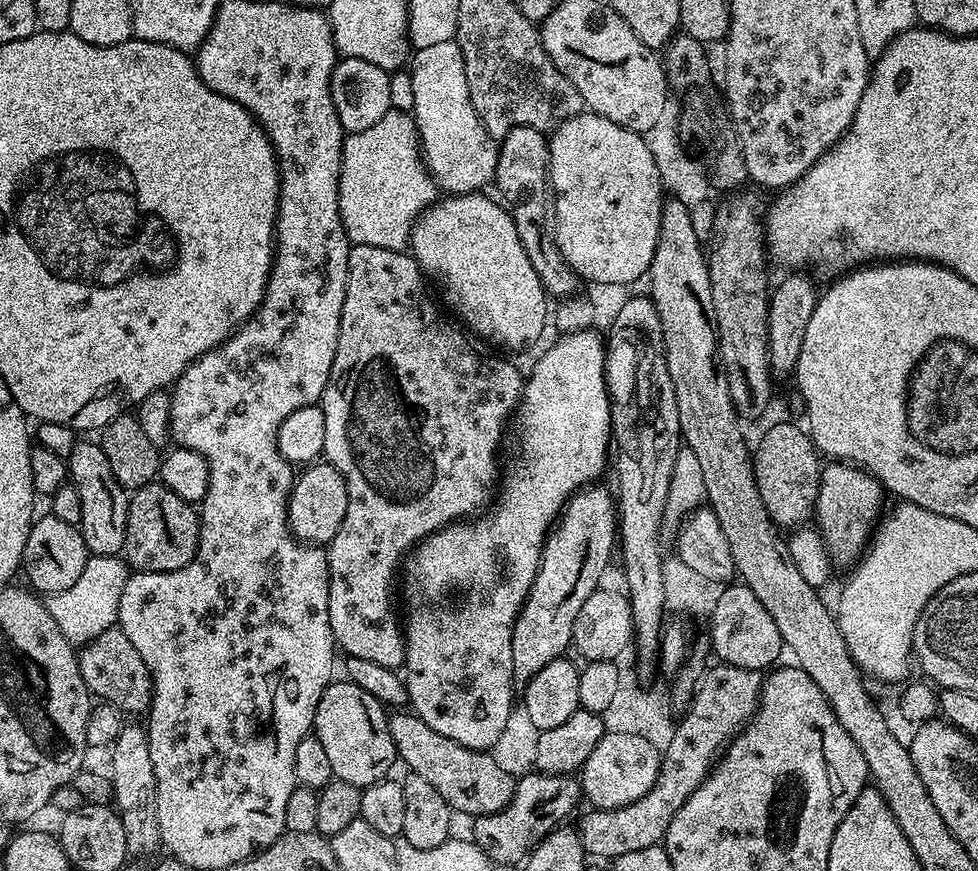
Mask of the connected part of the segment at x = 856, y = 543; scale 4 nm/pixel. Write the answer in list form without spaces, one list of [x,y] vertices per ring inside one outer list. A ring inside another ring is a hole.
[[[828,462],[823,465],[814,520],[833,565],[852,566],[859,561],[878,527],[877,521],[885,511],[884,496],[886,497],[884,485],[864,469],[844,462]]]

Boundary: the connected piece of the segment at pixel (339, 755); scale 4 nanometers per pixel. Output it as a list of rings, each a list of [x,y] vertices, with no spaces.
[[[350,679],[339,680],[329,684],[322,698],[318,698],[318,710],[314,714],[312,727],[330,758],[333,777],[363,790],[385,779],[391,773],[388,771],[392,763],[397,763],[396,747],[388,729],[389,713],[383,703],[363,692]]]

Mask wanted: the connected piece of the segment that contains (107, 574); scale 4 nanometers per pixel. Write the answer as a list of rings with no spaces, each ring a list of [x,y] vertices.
[[[89,555],[86,570],[82,570],[78,582],[74,582],[70,590],[54,592],[47,597],[50,618],[58,622],[58,630],[62,630],[73,645],[83,646],[117,623],[118,602],[122,602],[122,590],[130,583],[128,572],[129,565],[120,556]]]

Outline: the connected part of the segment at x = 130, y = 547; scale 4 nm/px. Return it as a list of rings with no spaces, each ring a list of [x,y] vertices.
[[[153,482],[135,489],[129,495],[122,556],[137,573],[182,570],[194,558],[199,541],[199,511],[178,498],[174,490],[162,483]]]

